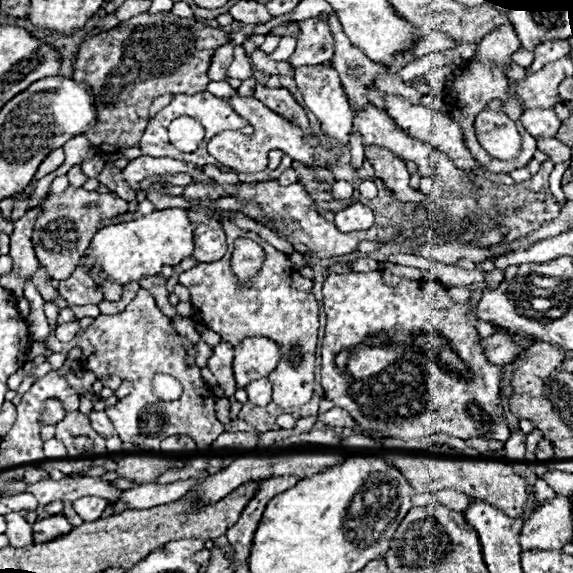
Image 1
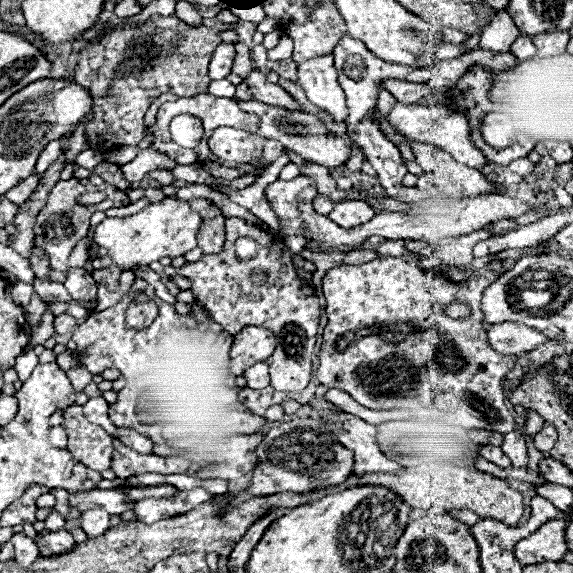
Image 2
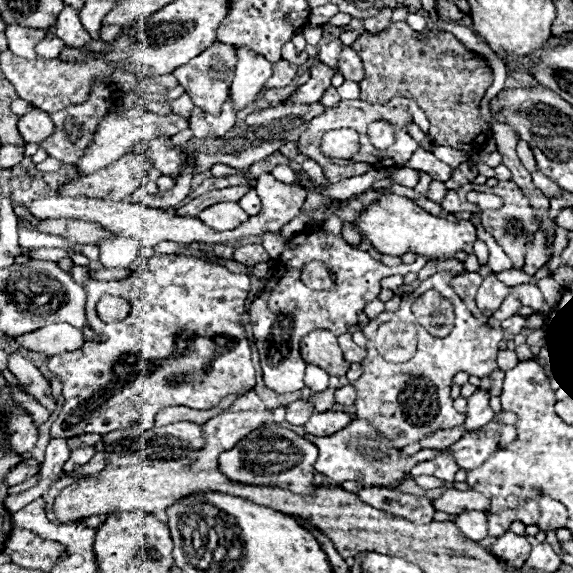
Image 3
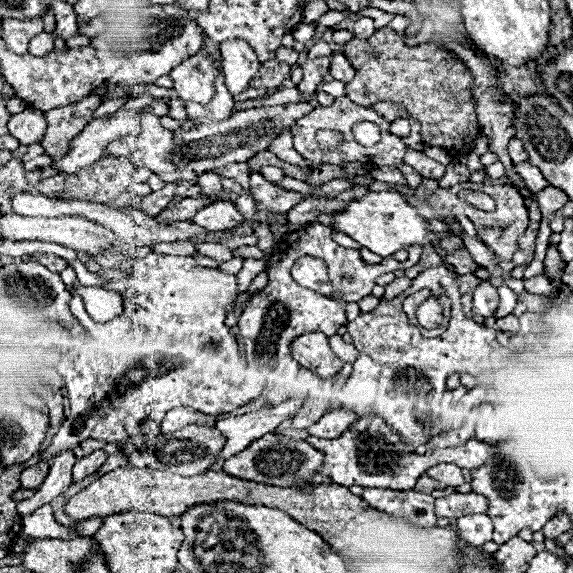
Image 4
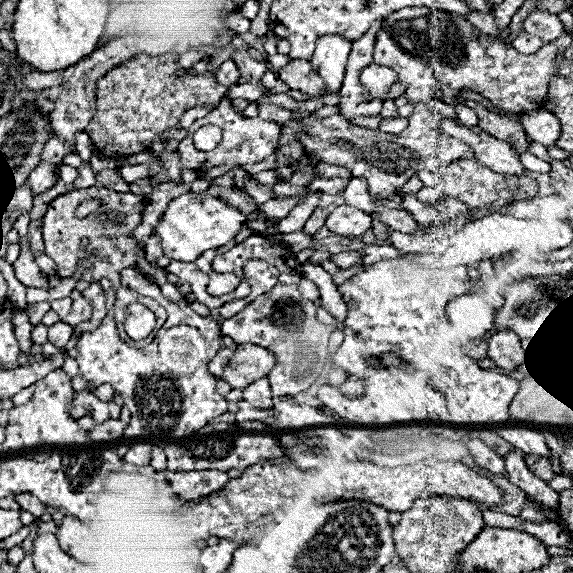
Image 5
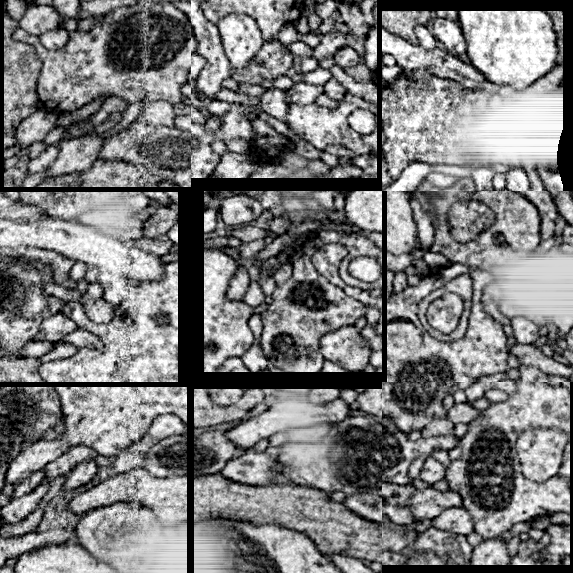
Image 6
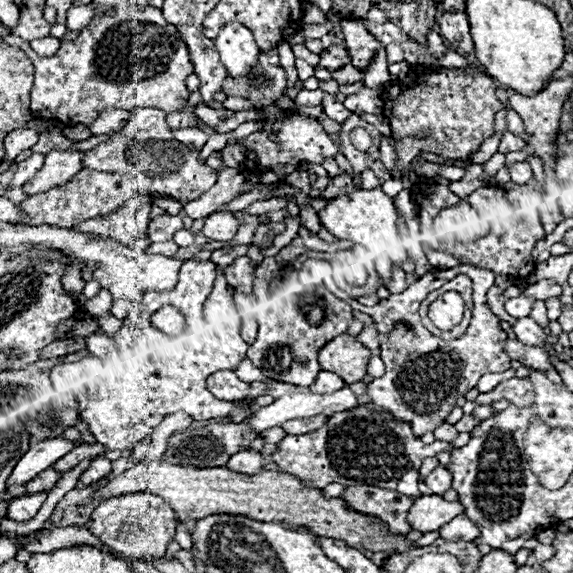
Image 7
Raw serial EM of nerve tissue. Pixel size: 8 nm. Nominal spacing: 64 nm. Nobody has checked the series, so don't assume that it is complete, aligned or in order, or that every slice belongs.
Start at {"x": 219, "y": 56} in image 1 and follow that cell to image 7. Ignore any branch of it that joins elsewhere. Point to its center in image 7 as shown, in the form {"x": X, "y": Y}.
{"x": 348, "y": 74}

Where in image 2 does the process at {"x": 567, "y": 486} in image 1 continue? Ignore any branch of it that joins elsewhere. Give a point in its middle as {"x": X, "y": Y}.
{"x": 561, "y": 498}

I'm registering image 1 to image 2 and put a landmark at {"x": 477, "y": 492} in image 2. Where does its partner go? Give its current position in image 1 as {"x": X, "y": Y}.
{"x": 476, "y": 479}

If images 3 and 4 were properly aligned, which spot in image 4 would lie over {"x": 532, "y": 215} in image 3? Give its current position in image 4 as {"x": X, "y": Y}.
{"x": 523, "y": 213}

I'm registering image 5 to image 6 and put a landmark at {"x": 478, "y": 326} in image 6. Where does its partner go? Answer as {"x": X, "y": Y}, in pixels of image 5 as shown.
{"x": 104, "y": 333}

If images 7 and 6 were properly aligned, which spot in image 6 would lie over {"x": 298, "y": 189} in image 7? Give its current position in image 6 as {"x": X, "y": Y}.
{"x": 299, "y": 173}

